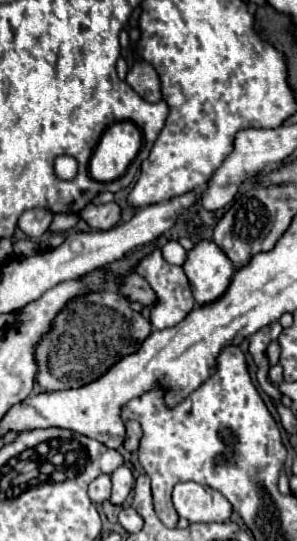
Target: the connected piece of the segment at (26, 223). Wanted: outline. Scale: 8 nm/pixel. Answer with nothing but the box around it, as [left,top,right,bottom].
[18,208,52,238]

